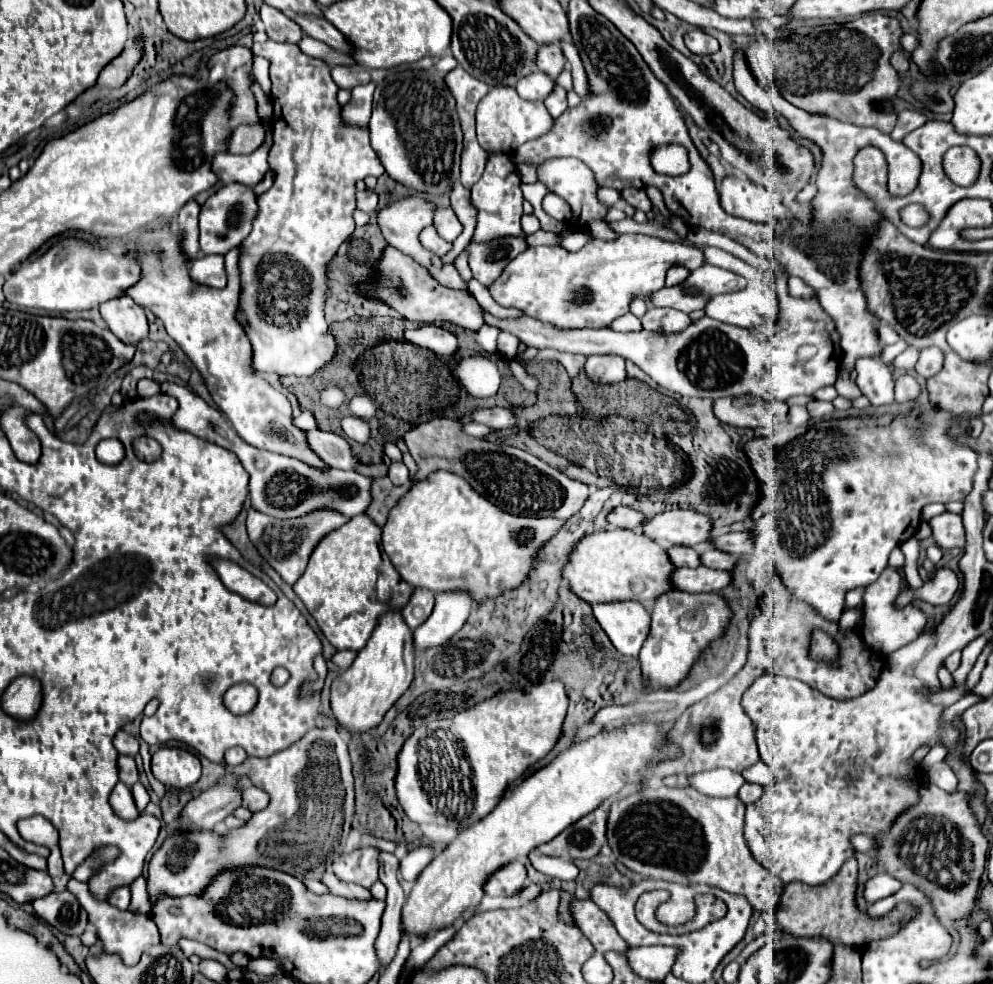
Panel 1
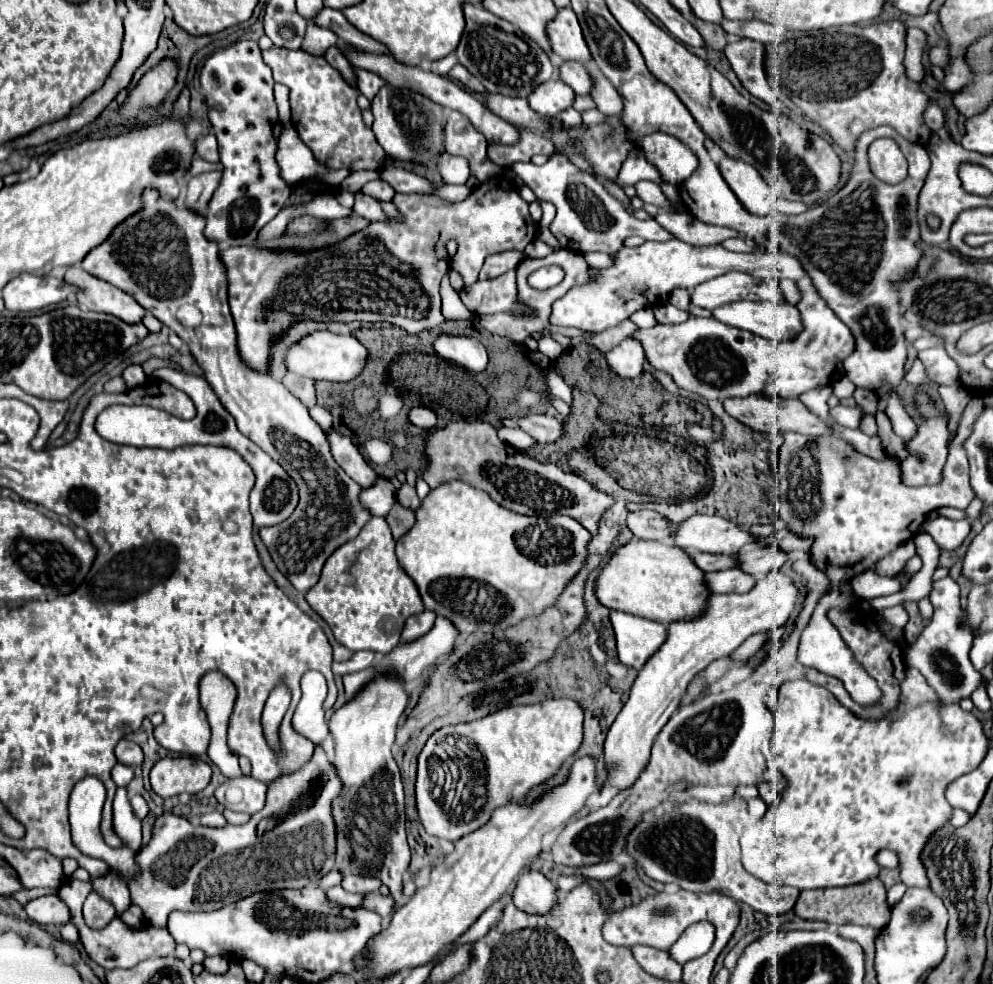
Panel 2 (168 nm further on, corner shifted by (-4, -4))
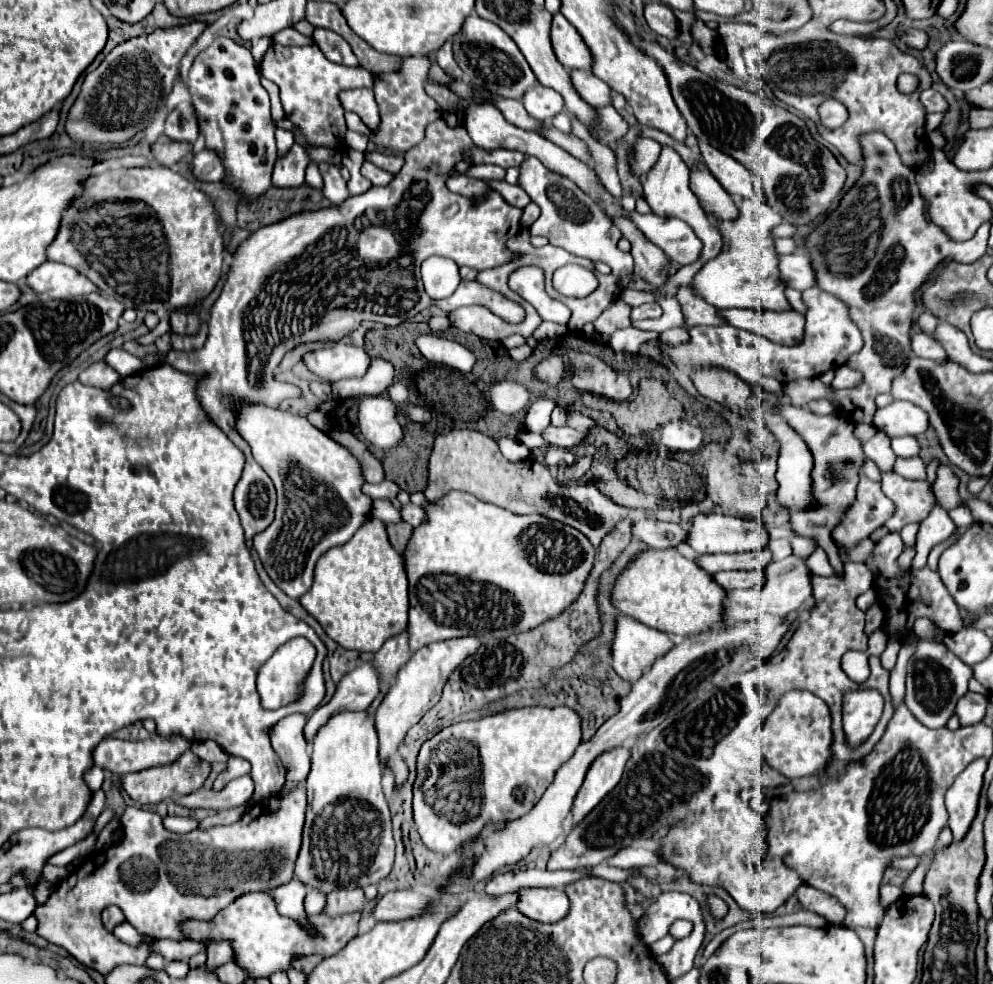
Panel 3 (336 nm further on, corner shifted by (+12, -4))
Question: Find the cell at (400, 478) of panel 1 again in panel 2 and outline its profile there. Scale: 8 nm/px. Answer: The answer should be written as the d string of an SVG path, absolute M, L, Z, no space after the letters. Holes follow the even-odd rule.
M404 482L404 484L400 486L396 498L398 498L398 502L400 502L402 506L408 506L408 508L412 508L412 510L416 510L416 508L420 506L420 498L416 496L414 486L410 486L408 482Z

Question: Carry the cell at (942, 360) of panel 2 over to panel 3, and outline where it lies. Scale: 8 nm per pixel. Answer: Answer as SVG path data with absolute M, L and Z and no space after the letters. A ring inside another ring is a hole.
M916 332L912 336L912 352L920 358L930 358L930 360L944 360L946 358L940 342L926 332Z

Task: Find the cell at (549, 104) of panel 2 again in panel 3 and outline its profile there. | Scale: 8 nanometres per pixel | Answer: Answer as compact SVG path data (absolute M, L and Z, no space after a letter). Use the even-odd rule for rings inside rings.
M536 84L524 94L524 108L528 114L532 114L532 118L550 122L558 112L564 110L564 100L556 90Z

